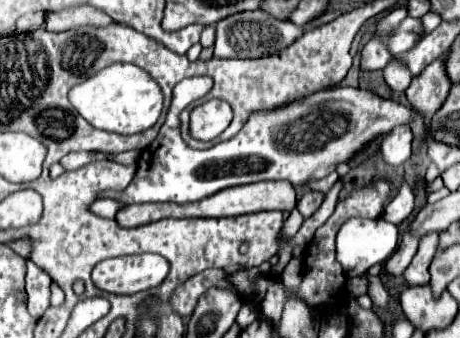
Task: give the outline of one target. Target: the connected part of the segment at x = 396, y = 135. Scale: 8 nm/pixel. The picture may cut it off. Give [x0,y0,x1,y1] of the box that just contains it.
[381,125,411,165]

